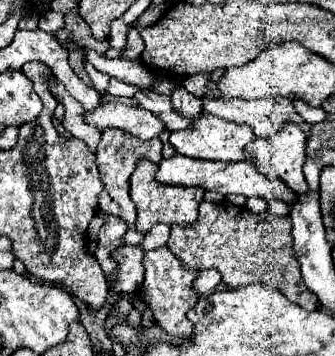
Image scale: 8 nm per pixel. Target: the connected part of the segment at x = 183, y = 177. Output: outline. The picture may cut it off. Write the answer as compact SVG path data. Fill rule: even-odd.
M175 154L175 156L171 156L167 160L163 158L159 162L155 182L171 184L171 186L199 186L199 188L205 188L205 190L221 192L225 196L227 194L243 194L247 198L251 198L251 196L259 196L259 198L265 198L265 200L279 198L279 200L287 202L289 206L297 202L297 196L291 194L291 190L287 190L287 186L283 186L283 182L263 178L251 162L211 162L211 160L195 160L195 158Z

